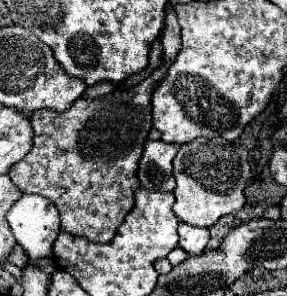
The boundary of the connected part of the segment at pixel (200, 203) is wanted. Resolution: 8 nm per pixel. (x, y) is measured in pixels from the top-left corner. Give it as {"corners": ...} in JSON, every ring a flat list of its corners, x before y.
{"corners":[[222,136,196,138,180,146,174,158,174,178,174,214,186,224,210,228,218,222,218,218,232,214,244,206,244,188,252,178,248,166,248,150,240,144,224,140]]}

